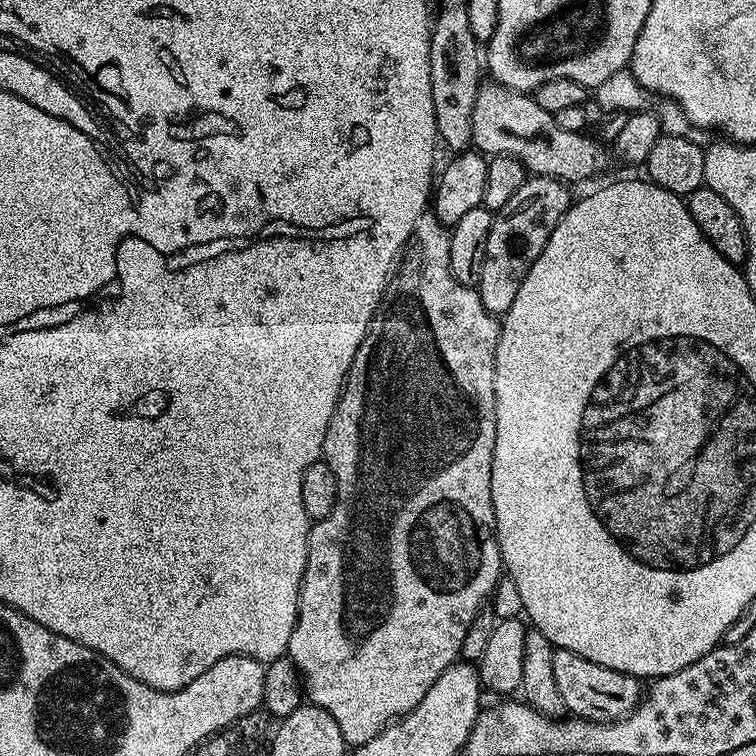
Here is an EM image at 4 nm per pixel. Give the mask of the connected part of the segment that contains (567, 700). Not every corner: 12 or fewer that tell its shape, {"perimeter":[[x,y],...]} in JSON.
{"perimeter":[[565,648],[554,679],[573,717],[609,724],[642,699],[637,677]]}

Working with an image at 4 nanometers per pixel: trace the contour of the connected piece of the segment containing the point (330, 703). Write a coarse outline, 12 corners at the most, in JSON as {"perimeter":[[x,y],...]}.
{"perimeter":[[425,210],[350,366],[286,653],[370,742],[502,575],[501,321]]}

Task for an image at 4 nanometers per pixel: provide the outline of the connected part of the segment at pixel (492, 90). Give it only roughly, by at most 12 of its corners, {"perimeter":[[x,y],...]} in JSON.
{"perimeter":[[481,83],[472,144],[575,186],[610,160],[531,95]]}

